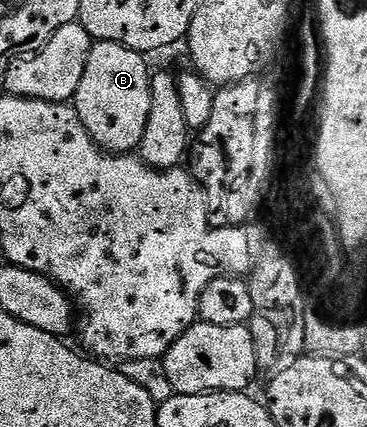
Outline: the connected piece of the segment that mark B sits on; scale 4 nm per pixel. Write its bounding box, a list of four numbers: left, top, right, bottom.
[74,42,152,154]

